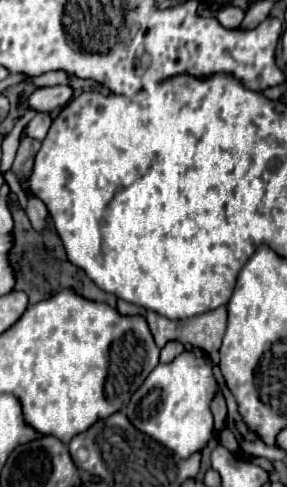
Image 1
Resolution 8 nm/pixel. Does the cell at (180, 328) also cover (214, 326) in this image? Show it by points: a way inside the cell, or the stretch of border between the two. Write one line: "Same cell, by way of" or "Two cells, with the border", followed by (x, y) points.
Same cell, by way of (208, 319)

